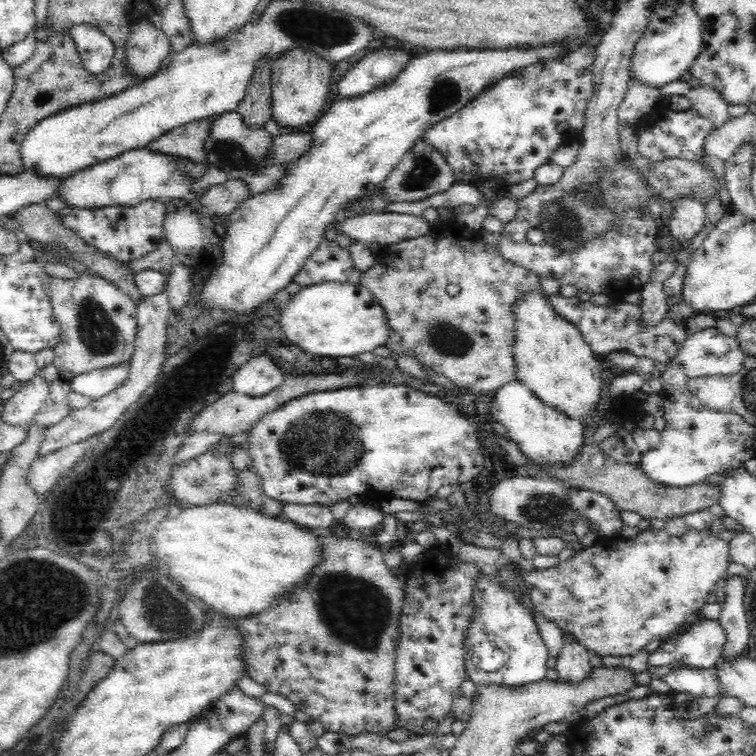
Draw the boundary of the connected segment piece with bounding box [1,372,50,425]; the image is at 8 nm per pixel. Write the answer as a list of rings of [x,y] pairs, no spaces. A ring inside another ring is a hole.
[[[36,372],[22,388],[16,389],[14,395],[4,401],[2,419],[12,425],[30,424],[32,417],[40,410],[48,396],[50,384],[44,376]]]

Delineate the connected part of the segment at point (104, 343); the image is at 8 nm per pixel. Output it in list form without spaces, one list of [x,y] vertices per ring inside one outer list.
[[[80,273],[75,279],[50,278],[46,282],[54,313],[58,315],[62,334],[53,348],[53,364],[62,379],[82,373],[121,366],[130,361],[135,350],[137,303],[134,298],[103,277]]]

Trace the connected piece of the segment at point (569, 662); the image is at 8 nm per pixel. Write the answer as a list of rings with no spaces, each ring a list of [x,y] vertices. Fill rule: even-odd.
[[[564,636],[563,647],[555,665],[558,680],[568,684],[582,684],[588,680],[593,668],[590,666],[588,651],[571,636]]]

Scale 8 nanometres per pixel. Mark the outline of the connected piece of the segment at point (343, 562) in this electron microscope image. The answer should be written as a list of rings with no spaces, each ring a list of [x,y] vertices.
[[[317,535],[317,544],[319,544],[319,559],[304,573],[302,580],[298,580],[294,584],[294,588],[290,588],[290,596],[286,596],[286,592],[276,596],[270,601],[262,612],[257,615],[248,616],[249,619],[244,621],[244,617],[238,617],[238,625],[240,631],[246,639],[246,661],[248,661],[248,675],[258,684],[264,685],[266,690],[278,693],[288,698],[296,710],[305,711],[312,720],[322,723],[325,732],[336,732],[346,734],[349,738],[354,738],[364,732],[385,734],[401,728],[400,717],[396,713],[396,646],[400,640],[400,618],[402,618],[402,610],[406,604],[407,589],[403,576],[392,574],[390,569],[384,563],[384,557],[379,548],[375,548],[369,544],[364,538],[351,539],[335,538],[334,536]]]

